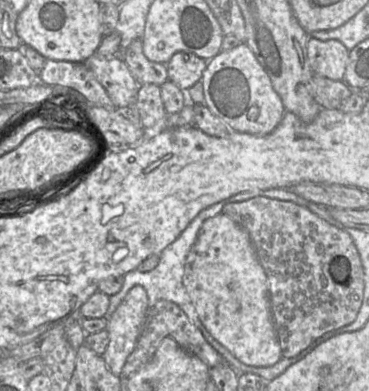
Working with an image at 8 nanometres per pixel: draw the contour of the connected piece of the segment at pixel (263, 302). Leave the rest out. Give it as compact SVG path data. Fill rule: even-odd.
M223 213L204 221L185 264L183 284L209 333L240 362L269 367L282 358L265 270L250 235Z

